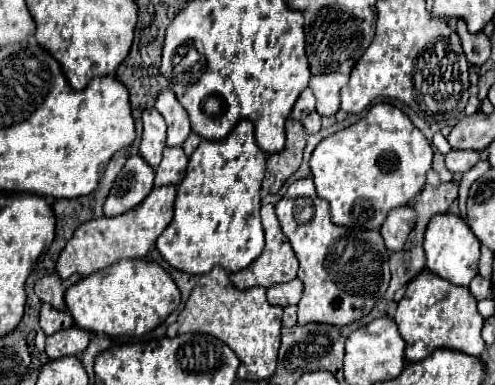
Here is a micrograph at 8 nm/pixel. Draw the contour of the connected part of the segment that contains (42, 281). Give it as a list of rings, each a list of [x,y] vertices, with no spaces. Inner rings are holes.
[[[54,273],[54,275],[44,275],[44,277],[40,277],[40,279],[36,281],[34,291],[38,293],[40,301],[50,303],[50,305],[54,305],[56,309],[66,311],[64,293],[66,293],[66,289],[68,289],[70,285],[74,285],[80,277],[82,277],[82,275],[78,275],[78,273],[72,275],[72,277],[68,277],[68,279],[60,279],[56,273]]]

